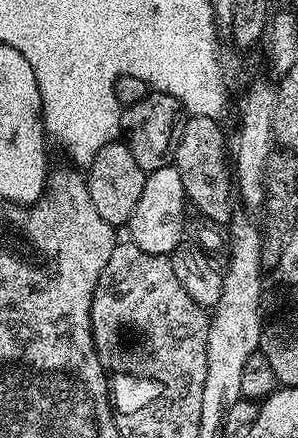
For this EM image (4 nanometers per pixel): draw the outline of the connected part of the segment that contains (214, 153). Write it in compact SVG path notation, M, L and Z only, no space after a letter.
M209 116L188 117L183 124L173 163L177 172L181 172L181 184L187 193L188 203L196 206L211 224L227 224L233 217L233 166L229 161L229 138L223 135L219 125L216 119Z

